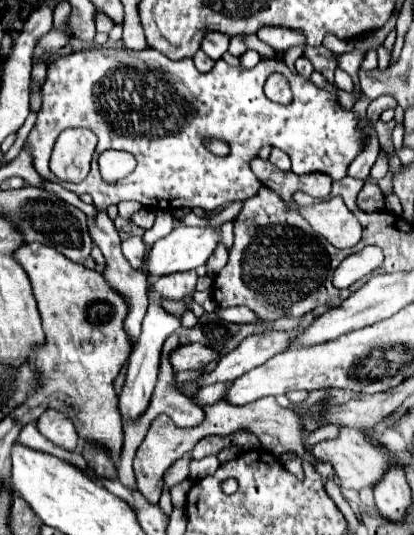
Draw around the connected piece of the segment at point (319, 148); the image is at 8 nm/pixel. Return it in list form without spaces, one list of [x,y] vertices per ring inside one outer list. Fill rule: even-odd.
[[[105,47],[77,51],[67,57],[59,57],[53,65],[49,65],[47,81],[43,85],[43,107],[37,115],[37,123],[25,145],[25,149],[29,149],[35,159],[35,169],[39,171],[39,175],[45,177],[47,181],[61,183],[63,187],[67,187],[77,195],[89,193],[97,209],[107,209],[113,203],[133,199],[155,211],[159,209],[173,211],[181,207],[189,207],[189,209],[201,207],[205,211],[215,211],[227,203],[245,201],[259,191],[259,179],[255,179],[255,175],[251,173],[249,163],[253,157],[257,157],[263,145],[271,145],[289,153],[293,171],[297,175],[321,171],[335,181],[347,175],[347,167],[359,155],[359,151],[363,151],[363,147],[367,145],[365,131],[359,127],[359,115],[353,109],[343,109],[337,101],[337,95],[315,87],[311,79],[295,75],[293,71],[289,71],[285,63],[263,59],[253,69],[245,69],[245,67],[231,67],[223,59],[219,59],[213,71],[205,75],[195,69],[191,59],[181,59],[179,63],[173,63],[169,71],[163,71],[159,67],[155,71],[155,65],[157,63],[141,61],[135,51],[127,51],[127,49],[115,51]],[[275,71],[283,73],[291,83],[293,103],[289,105],[273,103],[263,93],[263,83]],[[67,127],[87,127],[99,139],[91,161],[91,171],[87,179],[81,181],[79,185],[65,183],[49,171],[49,157],[51,157],[55,139]],[[205,137],[225,139],[231,147],[231,153],[227,157],[211,155],[203,147]],[[107,149],[127,151],[137,159],[137,167],[129,177],[119,179],[115,183],[107,183],[97,175],[97,157]]]

